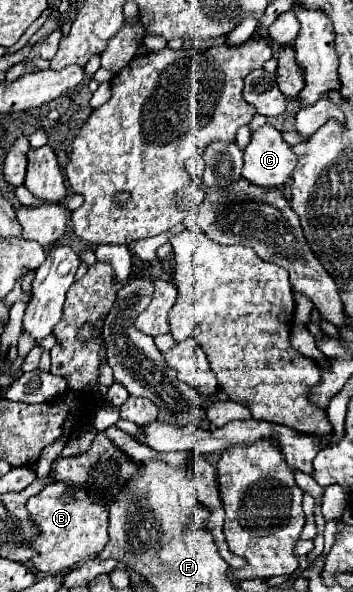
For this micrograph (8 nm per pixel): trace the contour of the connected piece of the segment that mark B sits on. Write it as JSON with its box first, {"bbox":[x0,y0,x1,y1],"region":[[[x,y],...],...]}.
{"bbox":[26,483,108,571],"region":[[[50,483],[28,499],[26,509],[40,527],[40,535],[32,539],[38,551],[32,565],[38,571],[70,571],[80,559],[96,555],[108,543],[108,511],[102,503],[92,503],[80,489],[70,491],[64,483]]]}

